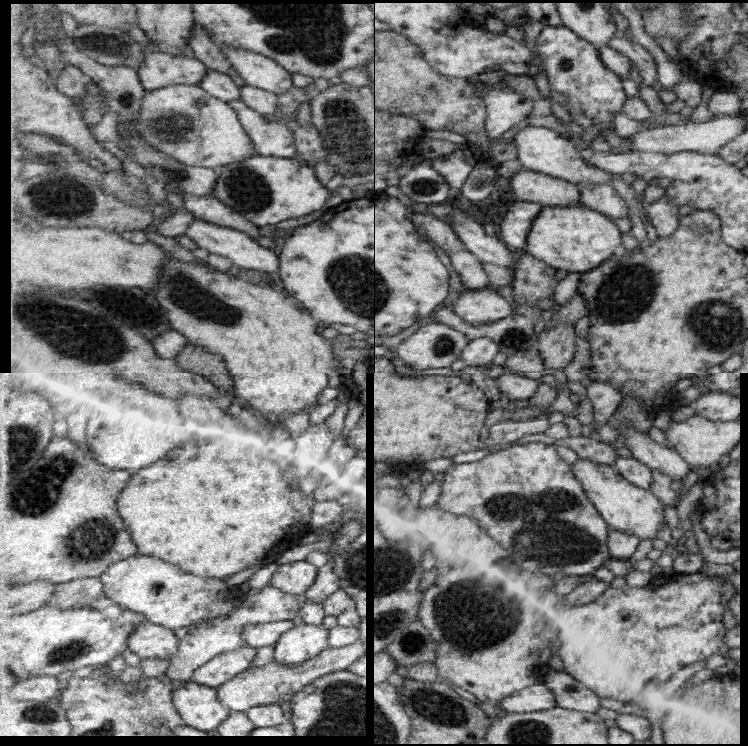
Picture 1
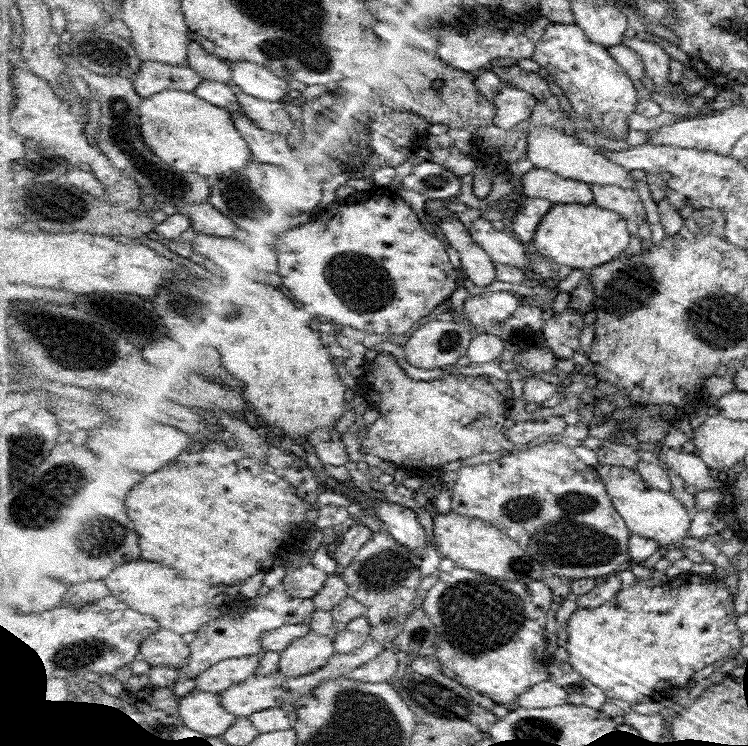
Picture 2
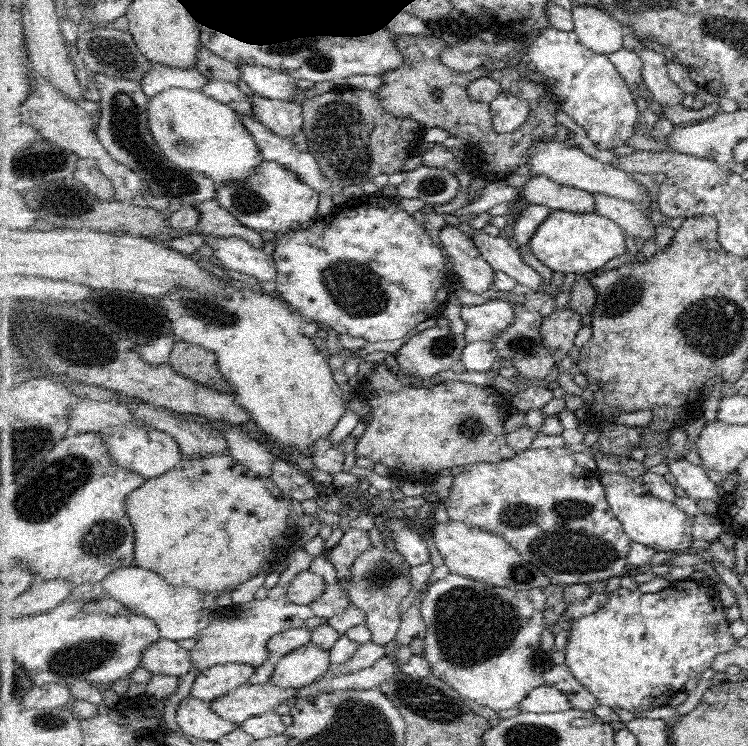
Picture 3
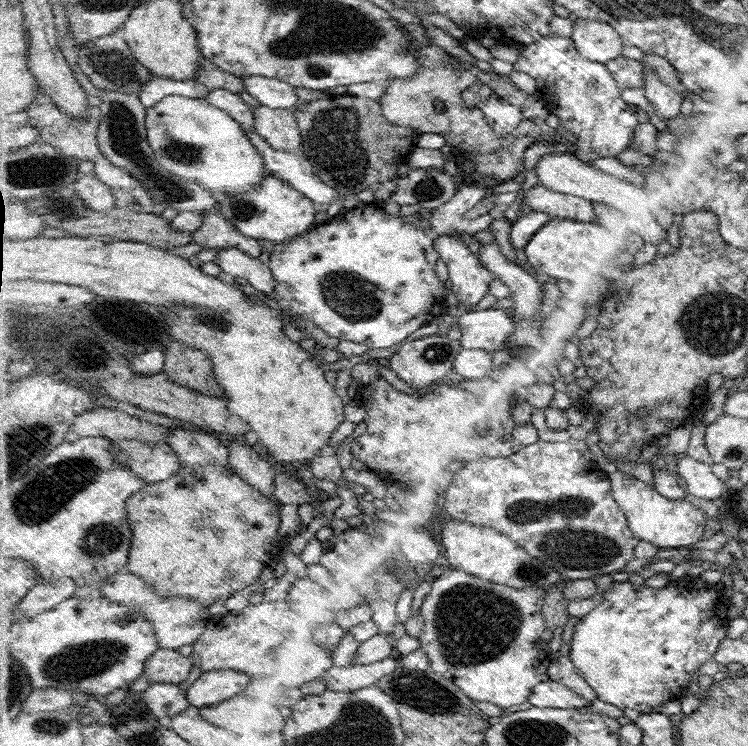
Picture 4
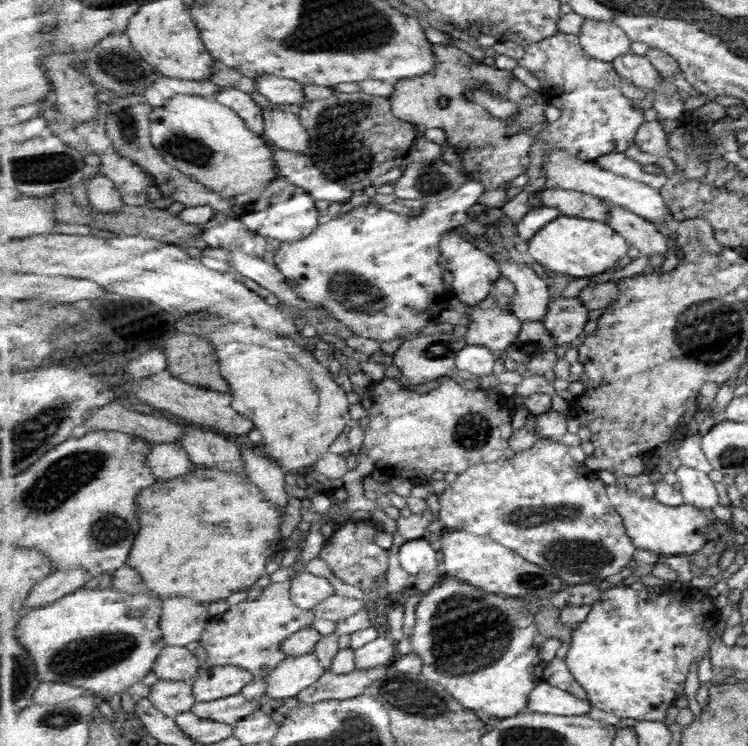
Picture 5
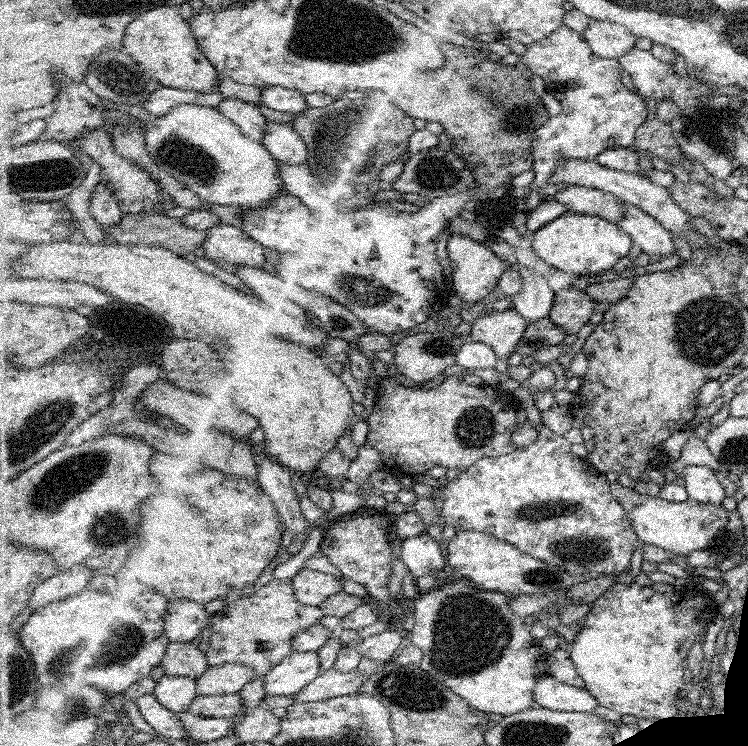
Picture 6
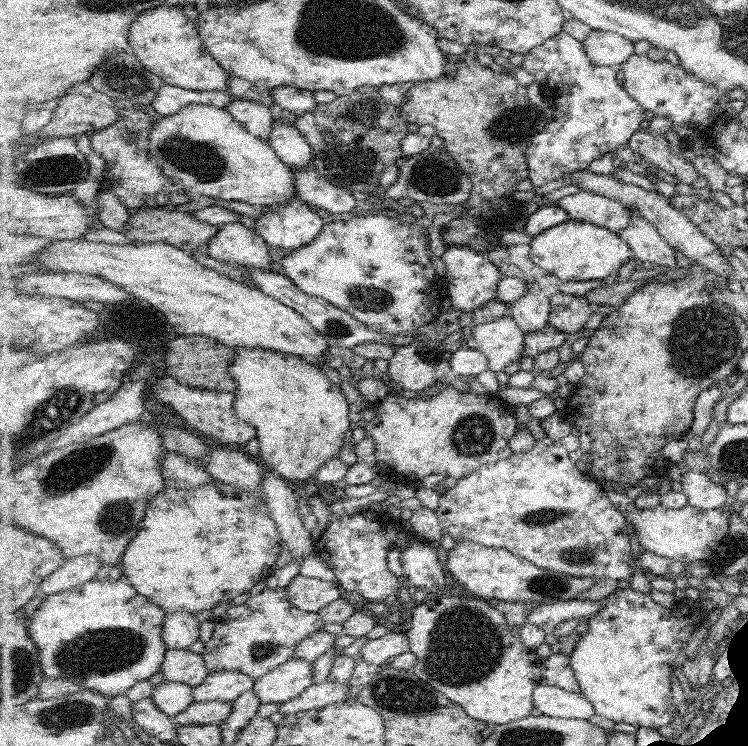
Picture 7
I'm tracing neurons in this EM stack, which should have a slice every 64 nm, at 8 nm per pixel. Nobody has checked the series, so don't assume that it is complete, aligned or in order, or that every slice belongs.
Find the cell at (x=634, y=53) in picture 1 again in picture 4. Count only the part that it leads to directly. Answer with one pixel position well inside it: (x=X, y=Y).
(x=666, y=102)

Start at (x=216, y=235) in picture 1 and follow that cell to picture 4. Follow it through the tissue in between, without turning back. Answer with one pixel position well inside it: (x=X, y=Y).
(x=246, y=268)

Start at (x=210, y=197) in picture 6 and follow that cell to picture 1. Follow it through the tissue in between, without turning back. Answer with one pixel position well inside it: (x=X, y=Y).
(x=184, y=122)

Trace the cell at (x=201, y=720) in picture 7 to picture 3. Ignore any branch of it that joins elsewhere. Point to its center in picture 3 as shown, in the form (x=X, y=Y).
(x=239, y=706)

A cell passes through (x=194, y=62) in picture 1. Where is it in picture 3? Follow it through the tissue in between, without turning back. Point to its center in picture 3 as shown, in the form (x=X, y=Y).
(x=160, y=79)

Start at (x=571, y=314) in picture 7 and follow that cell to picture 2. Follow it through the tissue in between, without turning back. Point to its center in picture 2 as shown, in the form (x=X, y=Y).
(x=562, y=330)

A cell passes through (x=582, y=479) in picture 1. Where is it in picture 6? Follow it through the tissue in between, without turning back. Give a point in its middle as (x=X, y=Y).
(x=682, y=529)

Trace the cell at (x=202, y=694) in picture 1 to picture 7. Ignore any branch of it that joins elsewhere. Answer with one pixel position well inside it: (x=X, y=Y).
(x=195, y=739)

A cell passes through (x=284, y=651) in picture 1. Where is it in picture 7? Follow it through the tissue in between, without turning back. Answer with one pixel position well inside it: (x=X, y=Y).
(x=291, y=680)

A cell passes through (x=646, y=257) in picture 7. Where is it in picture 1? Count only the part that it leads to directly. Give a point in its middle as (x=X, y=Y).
(x=604, y=198)

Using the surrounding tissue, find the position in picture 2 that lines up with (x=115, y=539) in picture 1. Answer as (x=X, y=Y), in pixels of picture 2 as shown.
(x=121, y=542)

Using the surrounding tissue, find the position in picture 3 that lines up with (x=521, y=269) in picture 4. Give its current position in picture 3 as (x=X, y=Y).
(x=525, y=264)

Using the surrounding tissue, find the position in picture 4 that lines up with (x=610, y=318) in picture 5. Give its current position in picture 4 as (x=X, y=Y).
(x=614, y=312)

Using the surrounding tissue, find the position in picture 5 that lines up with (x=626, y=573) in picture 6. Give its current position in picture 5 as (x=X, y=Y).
(x=623, y=578)

